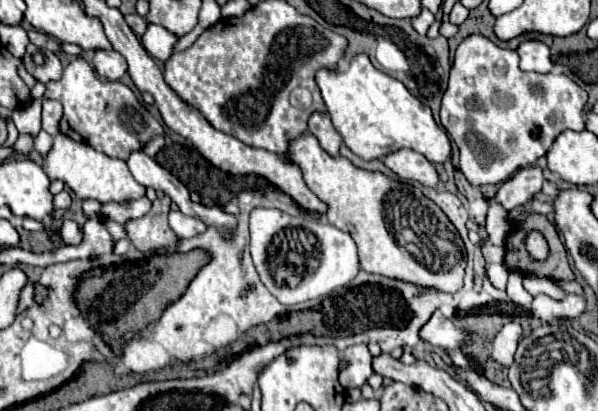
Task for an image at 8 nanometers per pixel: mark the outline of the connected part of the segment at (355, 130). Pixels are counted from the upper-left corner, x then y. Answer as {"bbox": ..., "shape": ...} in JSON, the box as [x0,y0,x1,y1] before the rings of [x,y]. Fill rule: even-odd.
{"bbox":[316,53,452,163],"shape":[[[358,53],[348,65],[346,71],[320,69],[316,73],[316,85],[336,131],[350,151],[362,159],[380,159],[390,151],[408,147],[432,163],[444,163],[450,157],[452,147],[446,131],[434,121],[430,107],[420,103],[402,81],[378,71],[366,53]]]}

